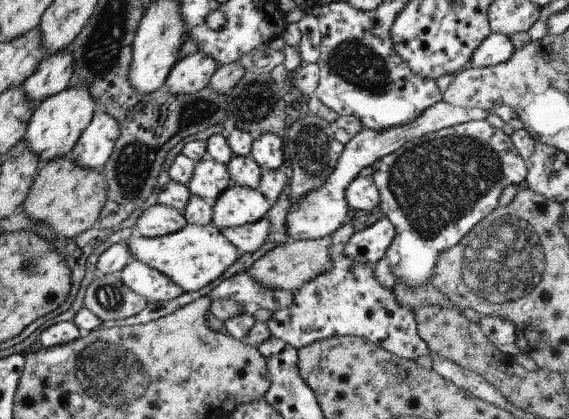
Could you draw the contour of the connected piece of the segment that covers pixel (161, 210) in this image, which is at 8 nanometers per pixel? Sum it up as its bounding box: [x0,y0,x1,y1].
[135,203,186,238]

